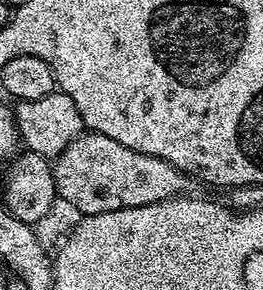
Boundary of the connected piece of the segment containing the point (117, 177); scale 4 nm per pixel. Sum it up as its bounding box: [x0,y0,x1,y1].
[51,133,198,216]

